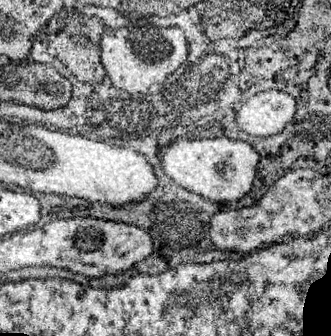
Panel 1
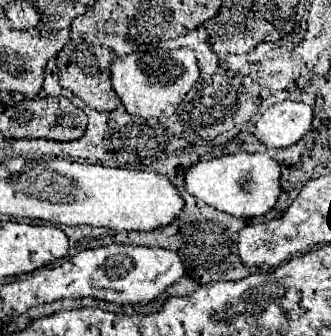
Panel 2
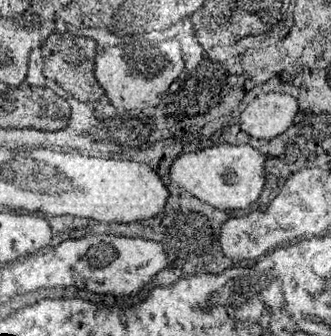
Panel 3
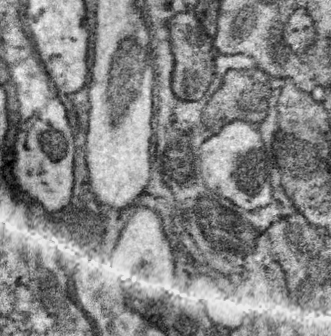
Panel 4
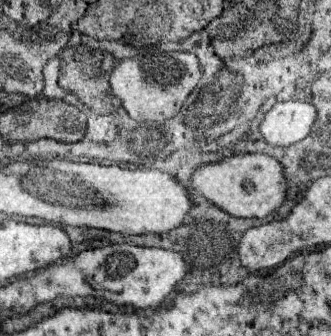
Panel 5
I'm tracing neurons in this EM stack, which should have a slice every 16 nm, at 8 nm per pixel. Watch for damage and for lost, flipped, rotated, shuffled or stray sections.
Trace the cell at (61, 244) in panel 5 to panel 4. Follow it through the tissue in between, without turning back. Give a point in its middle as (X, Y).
(56, 17)

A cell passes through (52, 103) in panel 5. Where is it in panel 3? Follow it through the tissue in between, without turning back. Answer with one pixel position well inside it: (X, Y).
(40, 109)

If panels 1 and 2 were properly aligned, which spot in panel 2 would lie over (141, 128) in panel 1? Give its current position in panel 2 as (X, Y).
(159, 151)

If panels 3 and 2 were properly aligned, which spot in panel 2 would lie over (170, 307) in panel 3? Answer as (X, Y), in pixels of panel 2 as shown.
(189, 316)

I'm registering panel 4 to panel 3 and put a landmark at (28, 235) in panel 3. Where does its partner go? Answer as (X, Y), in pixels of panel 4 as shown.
(66, 70)

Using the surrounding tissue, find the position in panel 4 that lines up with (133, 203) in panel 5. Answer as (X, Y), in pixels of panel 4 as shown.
(116, 153)

